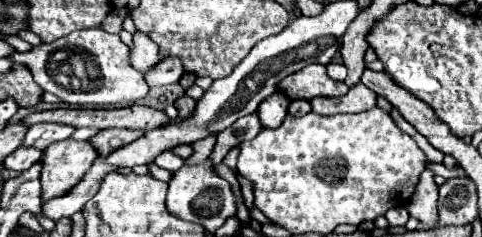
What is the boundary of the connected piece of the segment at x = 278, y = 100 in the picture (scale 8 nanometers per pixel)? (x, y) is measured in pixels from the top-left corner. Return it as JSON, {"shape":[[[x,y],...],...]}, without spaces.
{"shape":[[[275,91],[273,95],[269,95],[257,109],[261,125],[263,127],[277,127],[281,123],[281,119],[287,115],[289,103],[291,103],[291,99],[283,91]]]}

